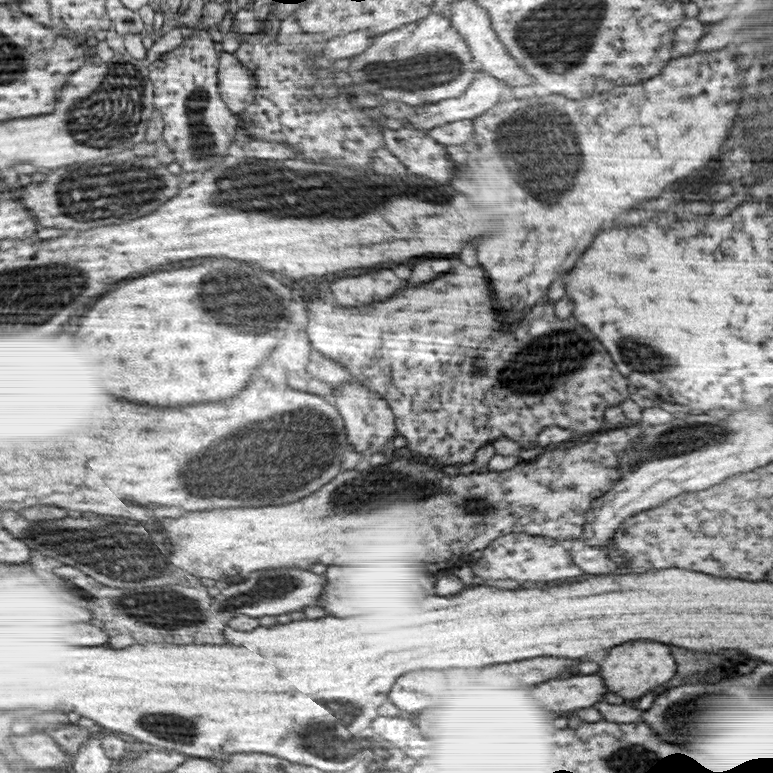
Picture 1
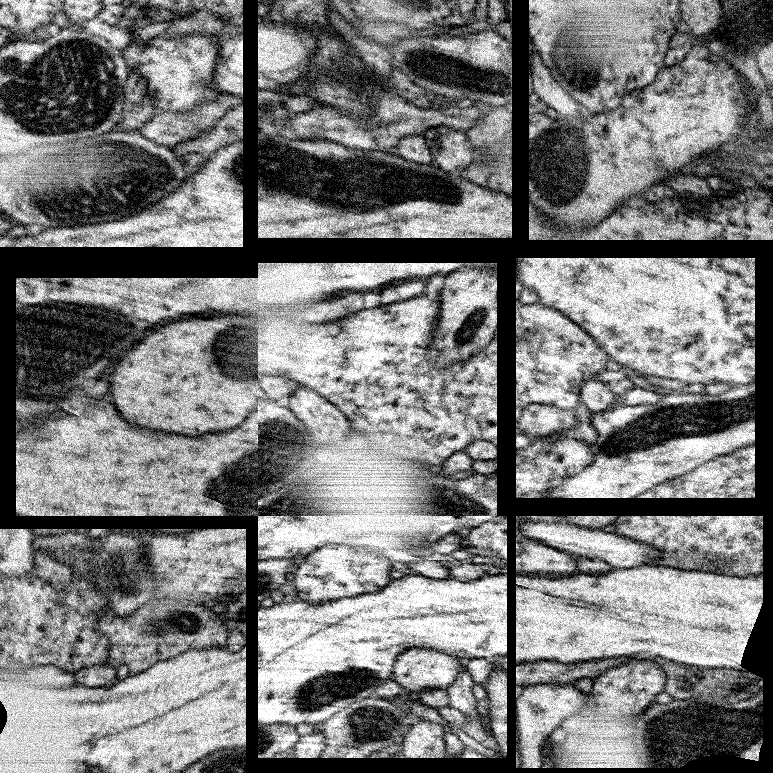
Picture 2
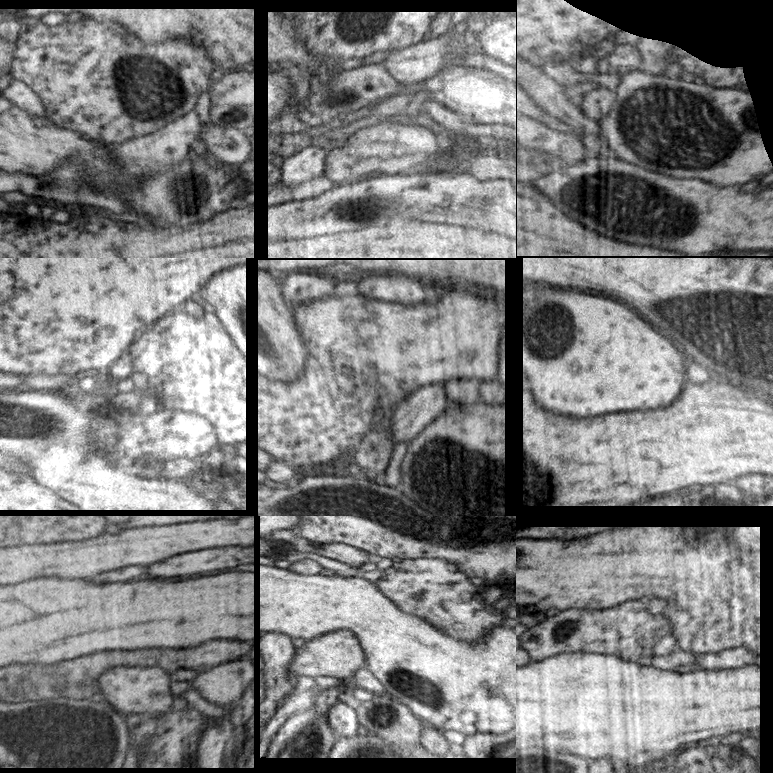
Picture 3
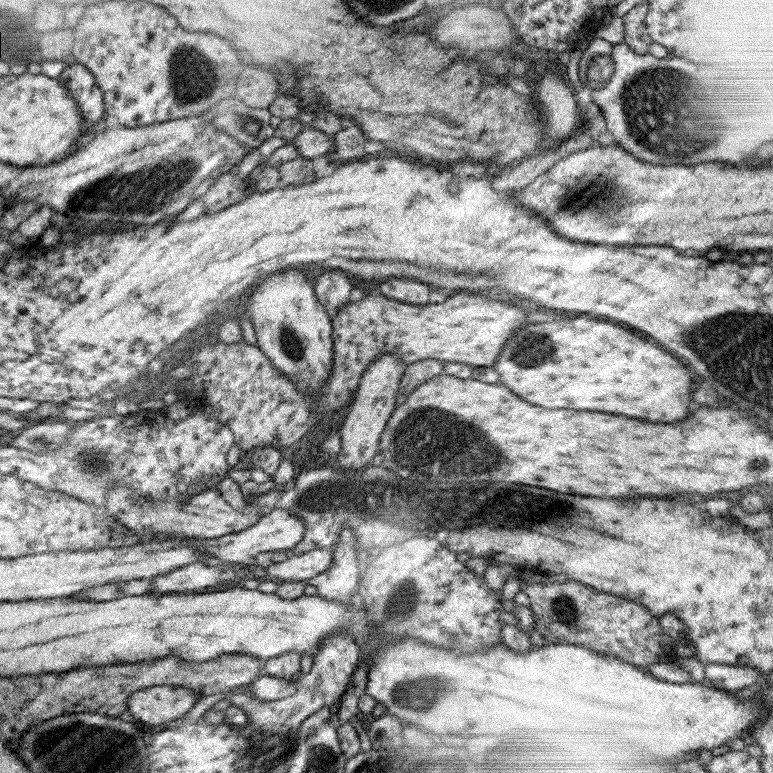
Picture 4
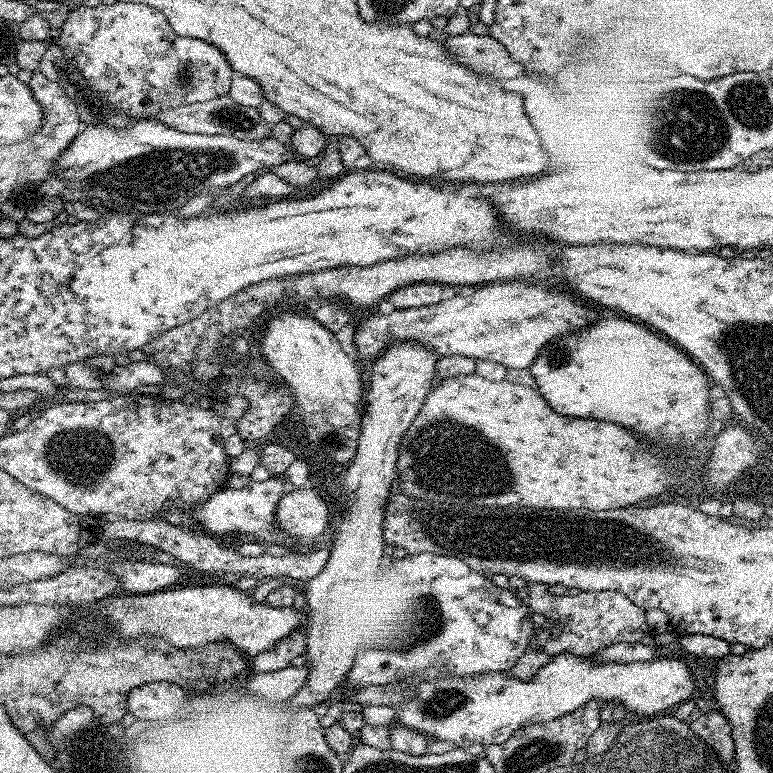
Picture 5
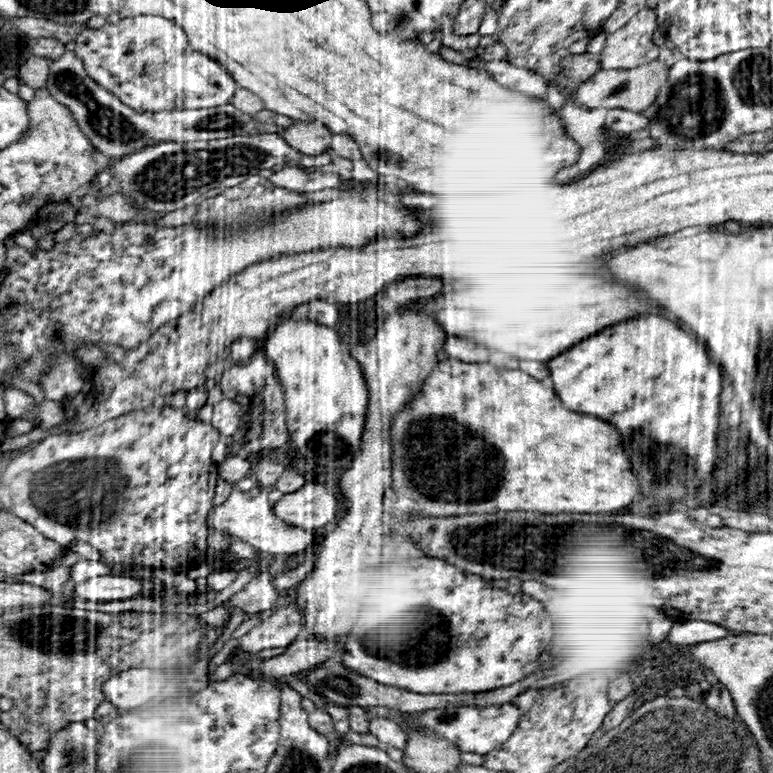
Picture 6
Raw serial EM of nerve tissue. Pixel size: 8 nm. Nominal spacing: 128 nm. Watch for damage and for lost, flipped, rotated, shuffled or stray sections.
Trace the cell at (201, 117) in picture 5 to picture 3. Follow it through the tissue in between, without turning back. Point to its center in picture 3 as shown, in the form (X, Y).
(231, 146)

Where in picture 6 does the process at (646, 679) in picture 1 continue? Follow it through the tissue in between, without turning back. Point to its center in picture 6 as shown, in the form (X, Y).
(135, 687)

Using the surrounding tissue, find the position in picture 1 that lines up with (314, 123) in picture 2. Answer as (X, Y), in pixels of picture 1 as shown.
(280, 144)

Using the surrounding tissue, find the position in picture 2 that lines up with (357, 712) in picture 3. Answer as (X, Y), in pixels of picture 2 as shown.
(409, 721)

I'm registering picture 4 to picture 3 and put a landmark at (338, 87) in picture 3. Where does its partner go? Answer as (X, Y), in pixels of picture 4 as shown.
(350, 66)

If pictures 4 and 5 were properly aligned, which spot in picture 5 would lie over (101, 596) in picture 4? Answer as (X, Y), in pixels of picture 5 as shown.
(89, 591)

